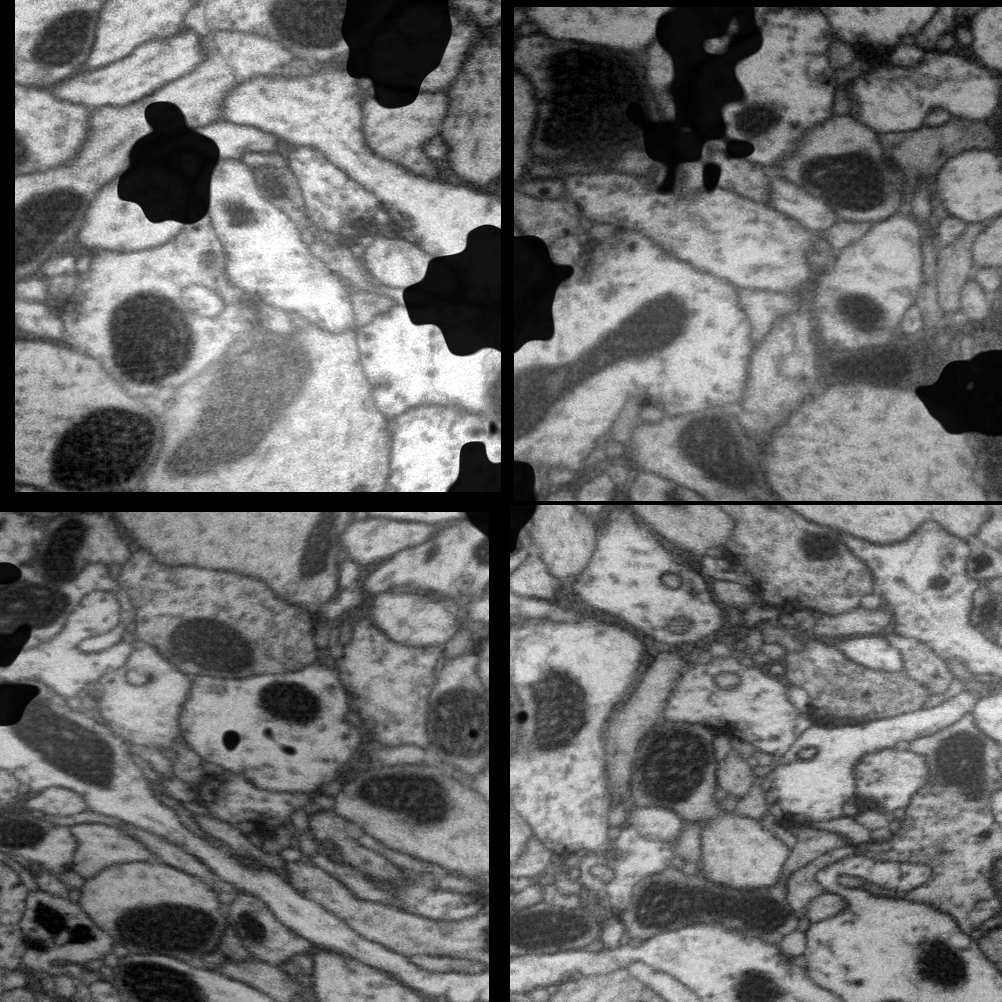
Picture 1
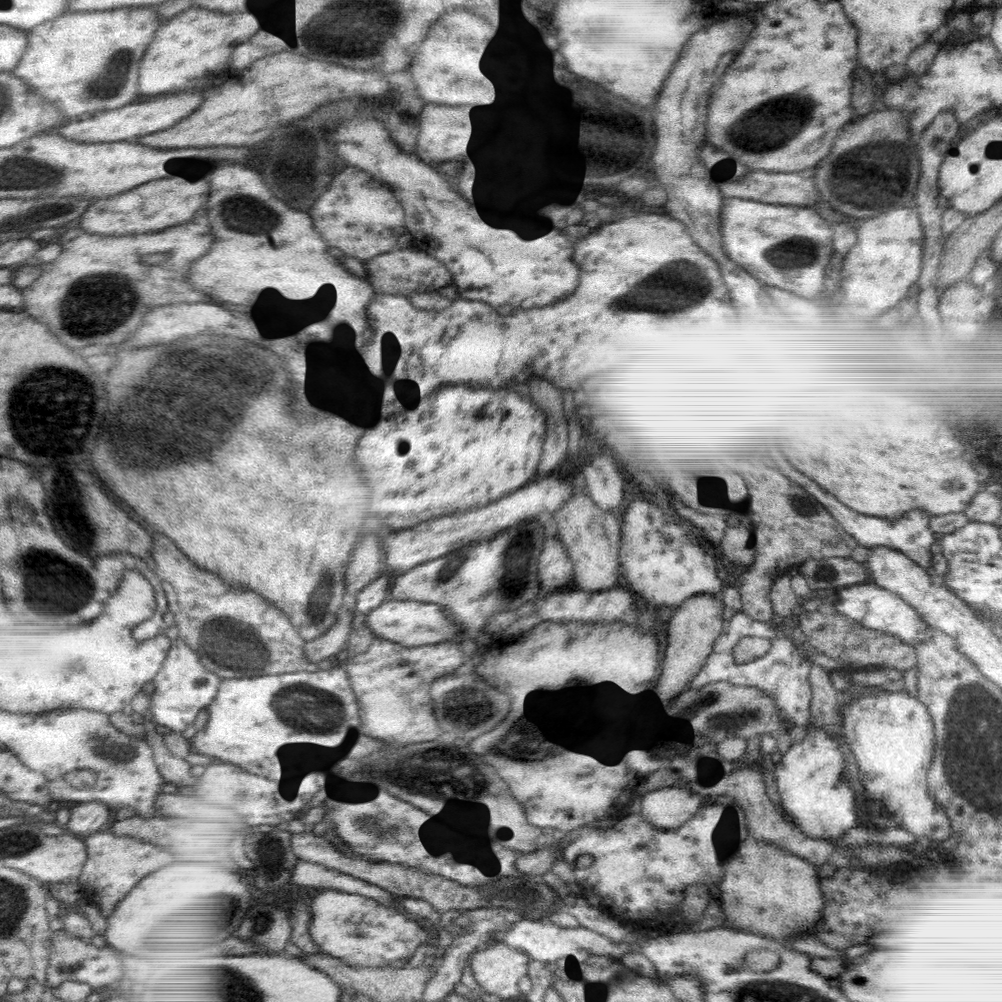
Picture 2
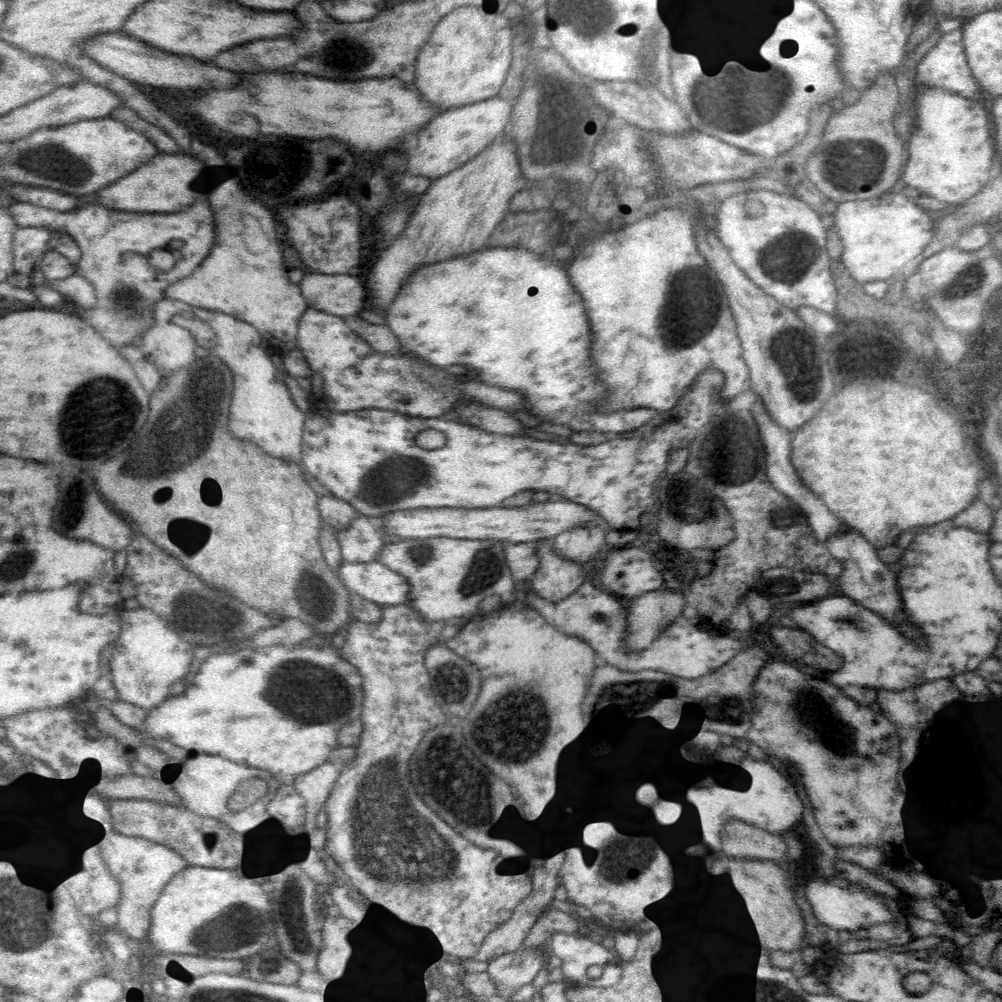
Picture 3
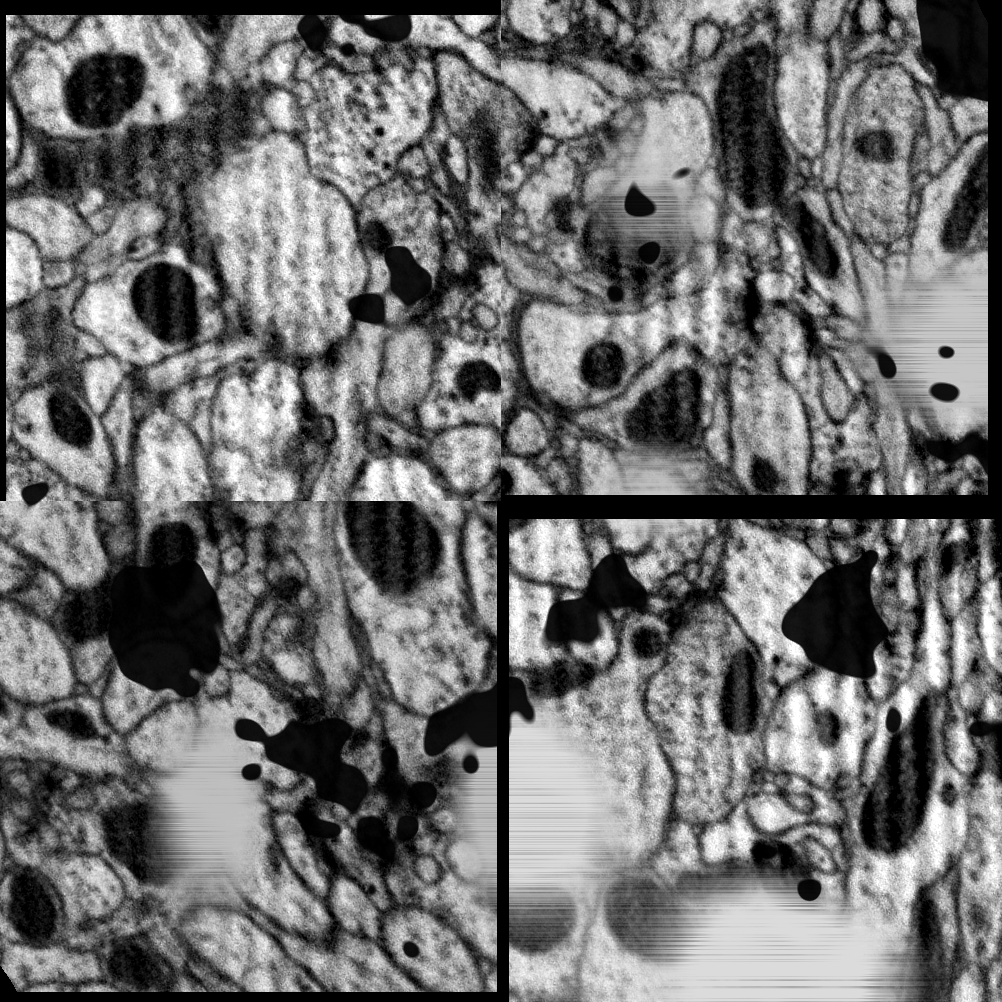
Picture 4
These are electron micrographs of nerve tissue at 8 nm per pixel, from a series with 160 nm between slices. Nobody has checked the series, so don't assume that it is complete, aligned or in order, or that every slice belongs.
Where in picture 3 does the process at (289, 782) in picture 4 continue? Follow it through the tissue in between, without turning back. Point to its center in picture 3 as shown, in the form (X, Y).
(450, 140)

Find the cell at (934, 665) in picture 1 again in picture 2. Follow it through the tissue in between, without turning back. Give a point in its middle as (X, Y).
(981, 774)

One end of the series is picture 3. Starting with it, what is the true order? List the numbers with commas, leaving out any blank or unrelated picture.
3, 2, 1, 4

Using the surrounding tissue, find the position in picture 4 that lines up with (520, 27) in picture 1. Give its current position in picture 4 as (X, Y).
(78, 691)

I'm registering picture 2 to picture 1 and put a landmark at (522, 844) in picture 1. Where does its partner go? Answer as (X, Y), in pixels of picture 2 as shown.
(515, 818)

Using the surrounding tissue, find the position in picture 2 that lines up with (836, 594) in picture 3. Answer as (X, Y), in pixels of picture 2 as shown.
(869, 579)

